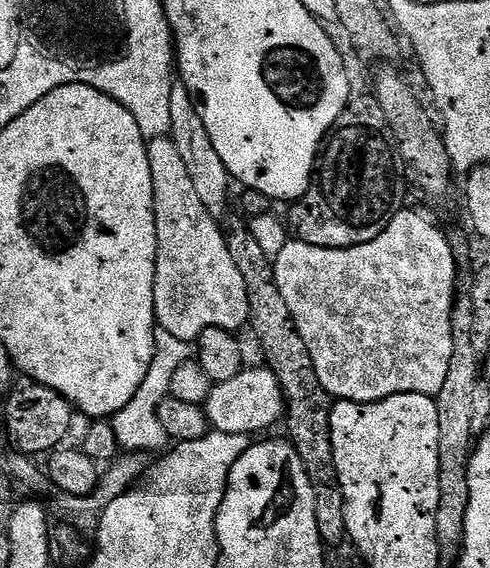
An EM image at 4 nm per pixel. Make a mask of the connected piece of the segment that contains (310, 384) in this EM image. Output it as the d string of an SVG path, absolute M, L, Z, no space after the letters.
M250 228L235 229L226 234L229 255L233 255L233 263L241 271L245 279L245 291L249 294L249 329L255 332L255 341L263 352L266 368L277 375L277 383L283 392L285 402L286 436L291 445L301 455L301 463L305 463L309 483L315 496L317 511L317 531L321 535L324 546L339 545L347 537L345 527L345 503L343 493L339 489L339 476L335 470L333 459L333 439L331 438L331 407L333 399L321 387L321 379L317 379L317 371L313 367L313 359L309 359L309 350L305 348L305 339L297 331L293 323L293 315L289 315L289 306L277 288L273 259L265 255L265 251L253 239Z

